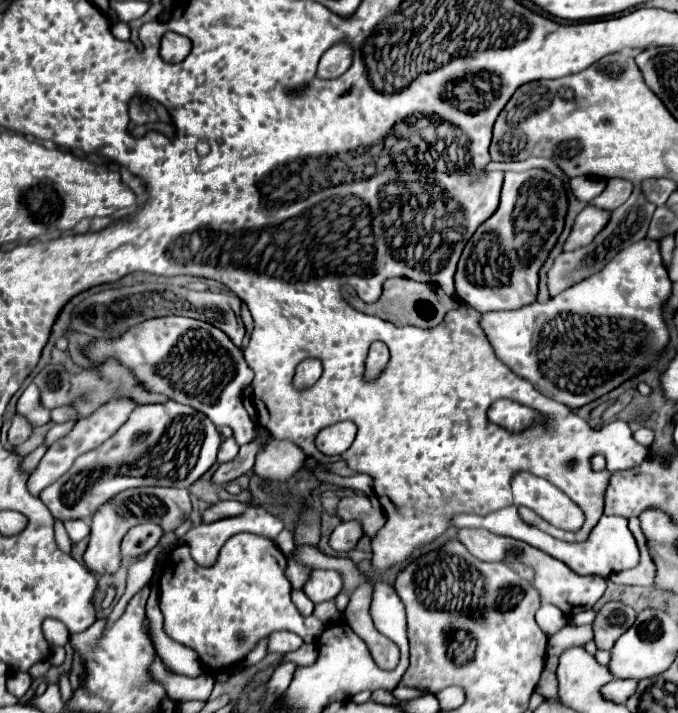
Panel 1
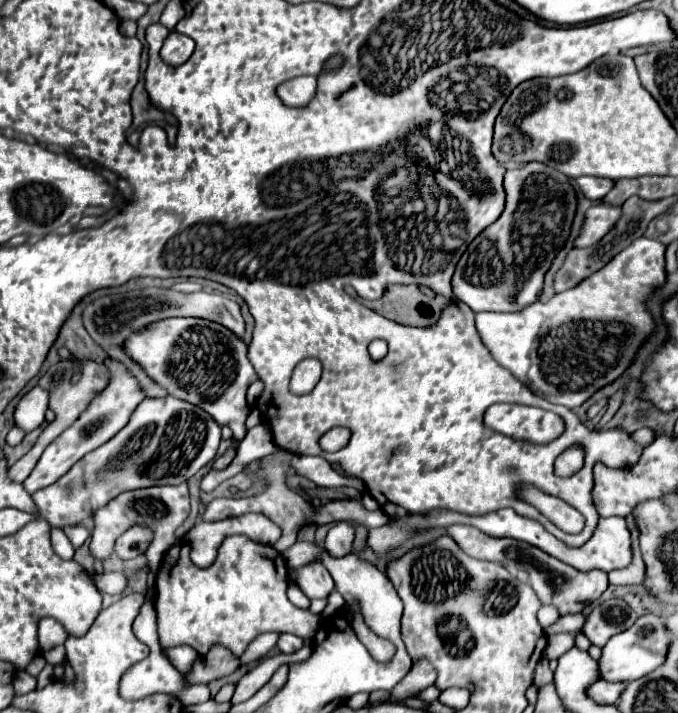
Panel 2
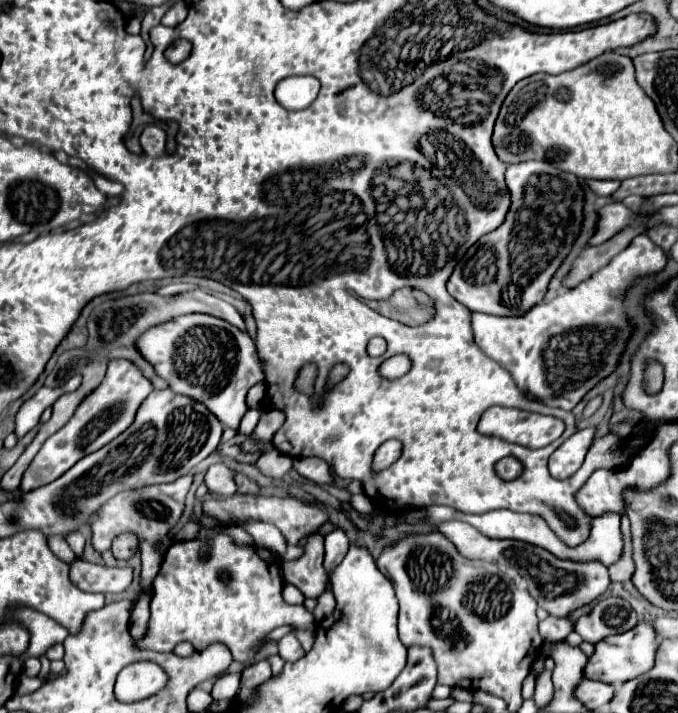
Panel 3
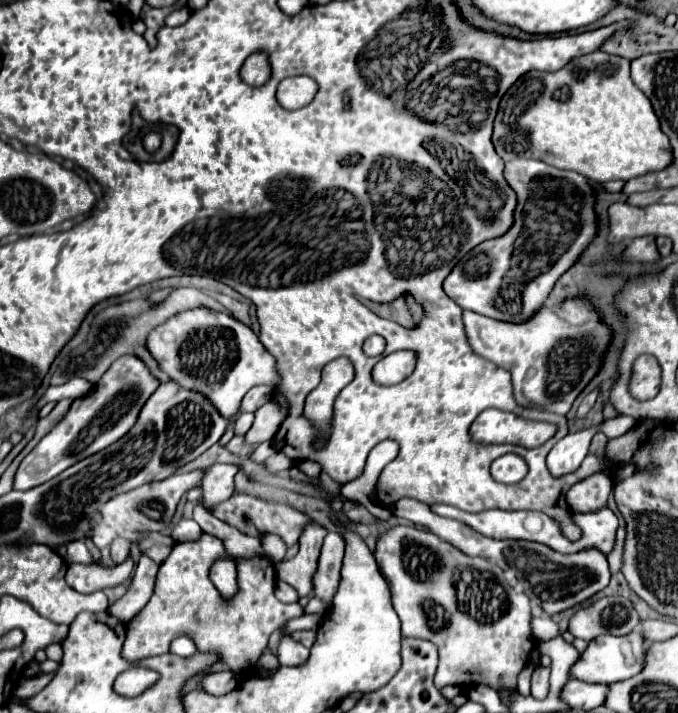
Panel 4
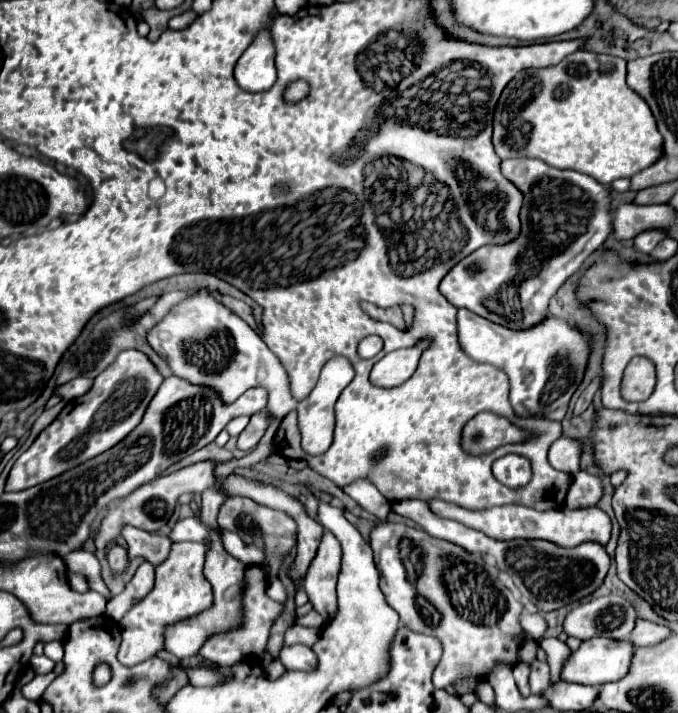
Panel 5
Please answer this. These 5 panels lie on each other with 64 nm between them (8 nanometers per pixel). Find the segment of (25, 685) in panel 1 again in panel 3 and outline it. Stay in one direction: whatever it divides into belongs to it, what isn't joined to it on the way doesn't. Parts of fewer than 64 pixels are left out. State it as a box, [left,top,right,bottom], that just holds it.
[16,676,44,694]

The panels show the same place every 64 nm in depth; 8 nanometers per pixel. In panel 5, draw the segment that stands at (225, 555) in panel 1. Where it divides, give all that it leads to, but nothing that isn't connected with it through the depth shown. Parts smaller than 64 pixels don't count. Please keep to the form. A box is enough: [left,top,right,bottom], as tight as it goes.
[118,542,282,666]

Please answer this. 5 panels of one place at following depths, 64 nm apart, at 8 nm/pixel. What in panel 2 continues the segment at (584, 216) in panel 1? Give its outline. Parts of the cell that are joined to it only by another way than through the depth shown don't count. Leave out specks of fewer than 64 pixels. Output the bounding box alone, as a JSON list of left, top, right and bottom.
[576,204,622,248]

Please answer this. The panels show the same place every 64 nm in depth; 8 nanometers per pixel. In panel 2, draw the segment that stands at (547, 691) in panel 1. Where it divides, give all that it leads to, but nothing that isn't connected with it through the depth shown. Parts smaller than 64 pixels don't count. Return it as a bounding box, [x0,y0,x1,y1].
[534,658,552,686]

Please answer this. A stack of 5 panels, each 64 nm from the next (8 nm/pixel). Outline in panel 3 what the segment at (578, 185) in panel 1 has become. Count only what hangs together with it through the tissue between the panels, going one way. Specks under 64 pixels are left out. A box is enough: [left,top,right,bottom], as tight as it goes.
[588,180,620,196]

